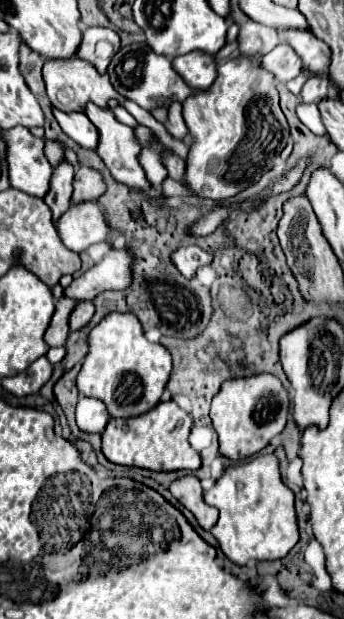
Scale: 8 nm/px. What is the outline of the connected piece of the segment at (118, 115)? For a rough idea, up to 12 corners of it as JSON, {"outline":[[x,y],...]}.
{"outline":[[123,105],[113,107],[115,119],[127,127],[135,127],[137,121]]}

